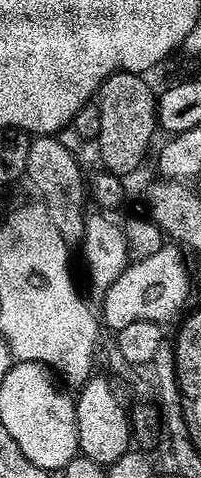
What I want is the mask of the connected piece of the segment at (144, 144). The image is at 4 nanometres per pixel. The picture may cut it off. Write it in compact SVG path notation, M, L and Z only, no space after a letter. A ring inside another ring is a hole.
M115 71L104 79L98 92L98 104L101 111L101 125L94 140L100 146L100 159L103 170L113 175L127 177L131 171L140 167L140 162L148 155L148 146L152 138L158 135L156 122L157 92L147 83L143 74L135 71Z

